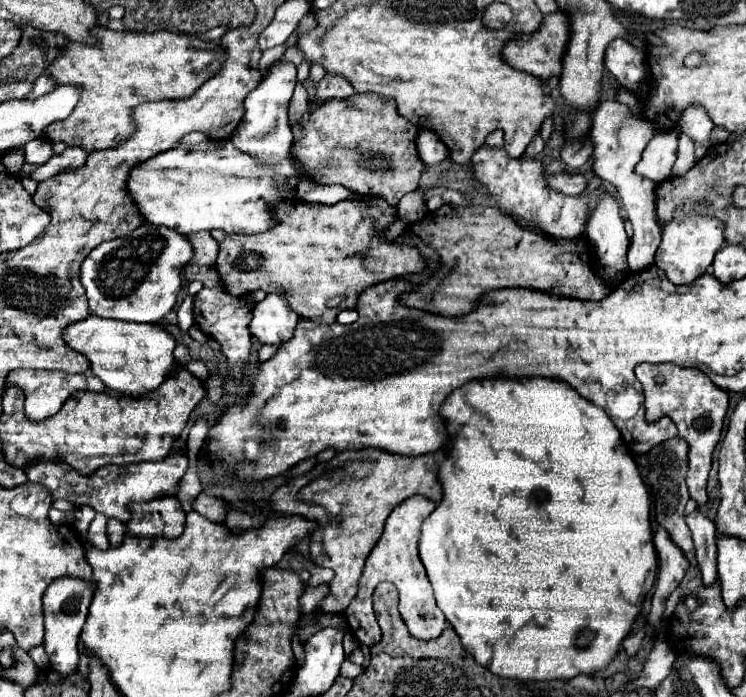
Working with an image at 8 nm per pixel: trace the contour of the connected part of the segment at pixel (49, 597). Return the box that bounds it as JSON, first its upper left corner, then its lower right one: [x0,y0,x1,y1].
[43,577,93,679]

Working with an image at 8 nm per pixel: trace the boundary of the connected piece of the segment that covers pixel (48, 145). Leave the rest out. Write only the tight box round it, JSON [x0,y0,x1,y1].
[25,137,53,165]

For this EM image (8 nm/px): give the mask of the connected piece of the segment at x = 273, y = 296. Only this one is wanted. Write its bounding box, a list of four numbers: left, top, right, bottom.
[249,293,299,345]

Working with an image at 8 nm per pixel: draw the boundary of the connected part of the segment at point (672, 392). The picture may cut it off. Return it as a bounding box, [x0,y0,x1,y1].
[635,363,729,505]

